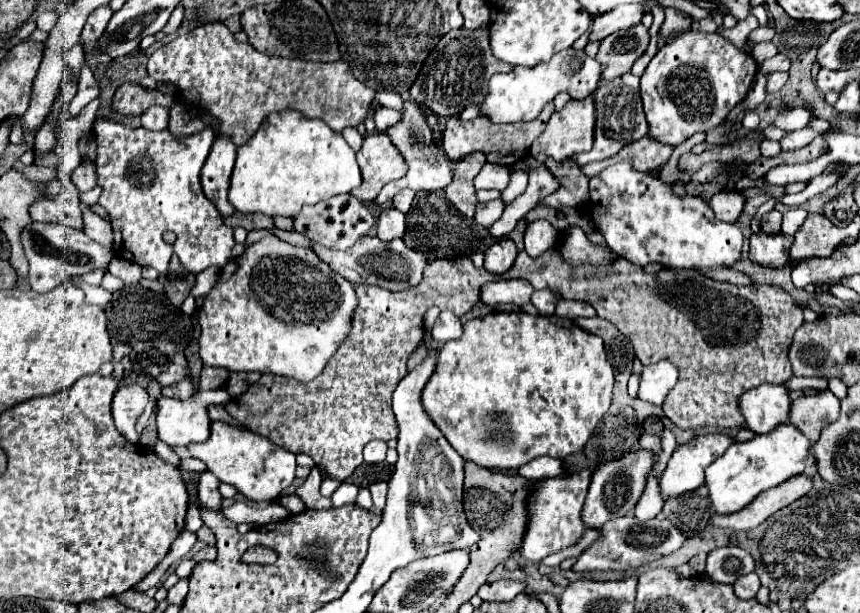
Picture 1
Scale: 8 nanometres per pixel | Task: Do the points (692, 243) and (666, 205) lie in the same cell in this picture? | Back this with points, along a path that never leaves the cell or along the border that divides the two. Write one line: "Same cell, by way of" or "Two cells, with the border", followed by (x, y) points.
Same cell, by way of (675, 217)

